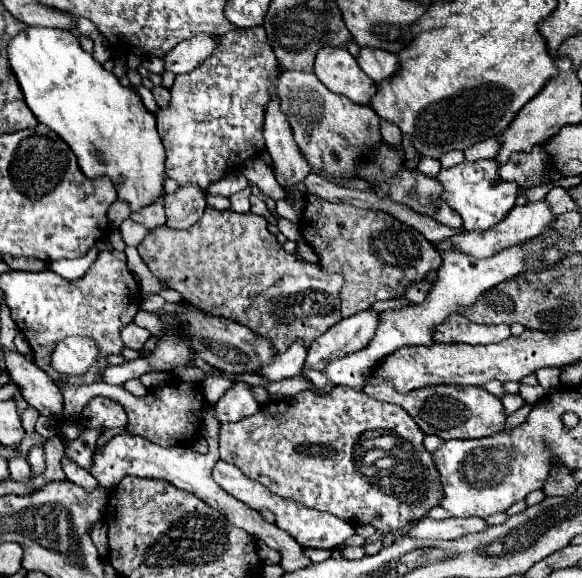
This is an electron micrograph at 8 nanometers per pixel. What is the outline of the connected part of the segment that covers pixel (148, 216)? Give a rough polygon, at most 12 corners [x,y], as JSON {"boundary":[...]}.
{"boundary":[[164,199],[140,209],[130,219],[150,231],[164,225]]}

